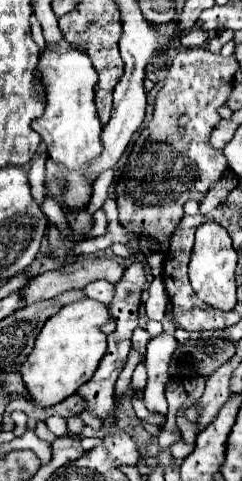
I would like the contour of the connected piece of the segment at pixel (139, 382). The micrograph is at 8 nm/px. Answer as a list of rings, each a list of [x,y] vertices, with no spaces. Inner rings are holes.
[[[139,362],[139,364],[137,364],[137,368],[135,368],[135,372],[133,372],[131,386],[133,386],[133,388],[145,388],[145,384],[147,384],[147,372],[145,372],[145,364],[143,364],[143,362]]]

